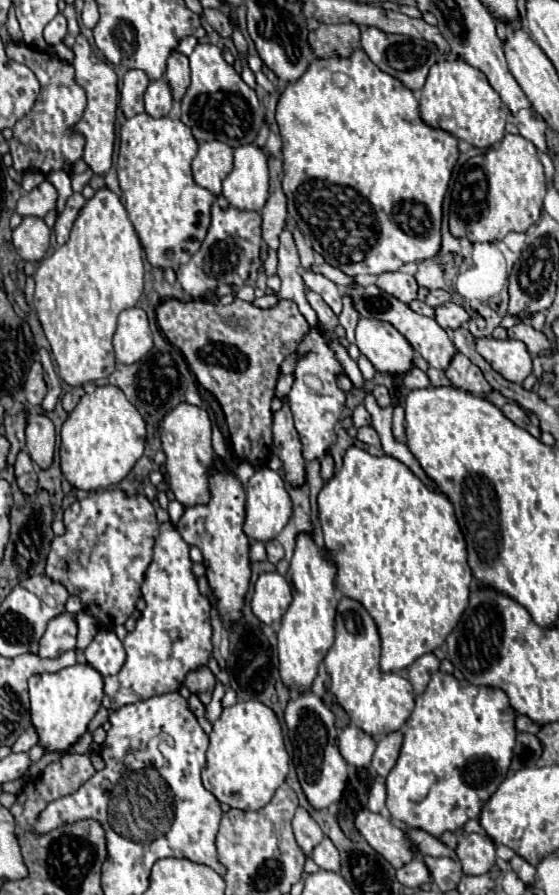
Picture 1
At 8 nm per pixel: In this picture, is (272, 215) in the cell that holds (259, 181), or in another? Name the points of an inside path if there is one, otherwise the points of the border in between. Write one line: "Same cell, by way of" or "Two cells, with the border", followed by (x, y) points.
Two cells, with the border (260, 213), (260, 211), (265, 207), (269, 195), (269, 158)

